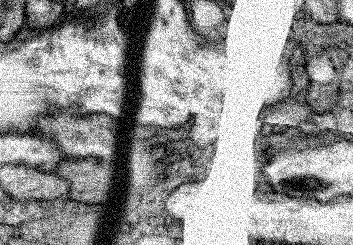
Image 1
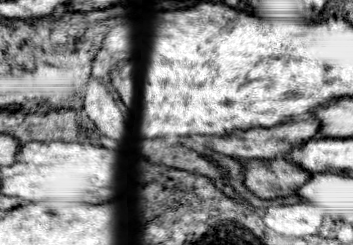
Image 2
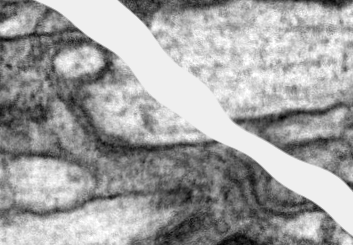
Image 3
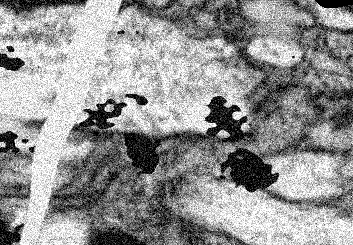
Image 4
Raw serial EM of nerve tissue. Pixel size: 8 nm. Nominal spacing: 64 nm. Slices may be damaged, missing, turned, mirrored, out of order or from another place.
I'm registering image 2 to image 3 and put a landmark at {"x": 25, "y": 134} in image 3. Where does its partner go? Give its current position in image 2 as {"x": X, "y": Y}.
{"x": 60, "y": 123}

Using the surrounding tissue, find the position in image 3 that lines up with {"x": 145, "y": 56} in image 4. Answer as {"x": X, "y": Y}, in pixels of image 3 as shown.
{"x": 228, "y": 45}

